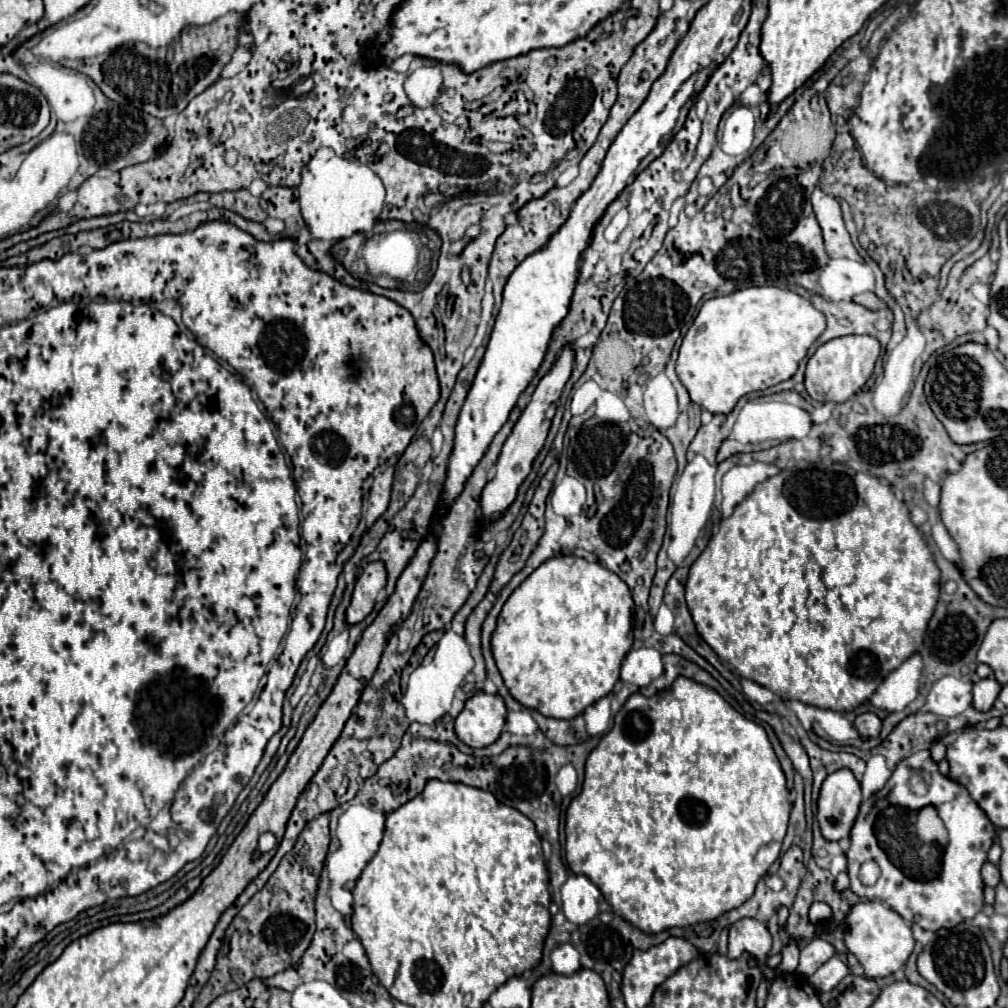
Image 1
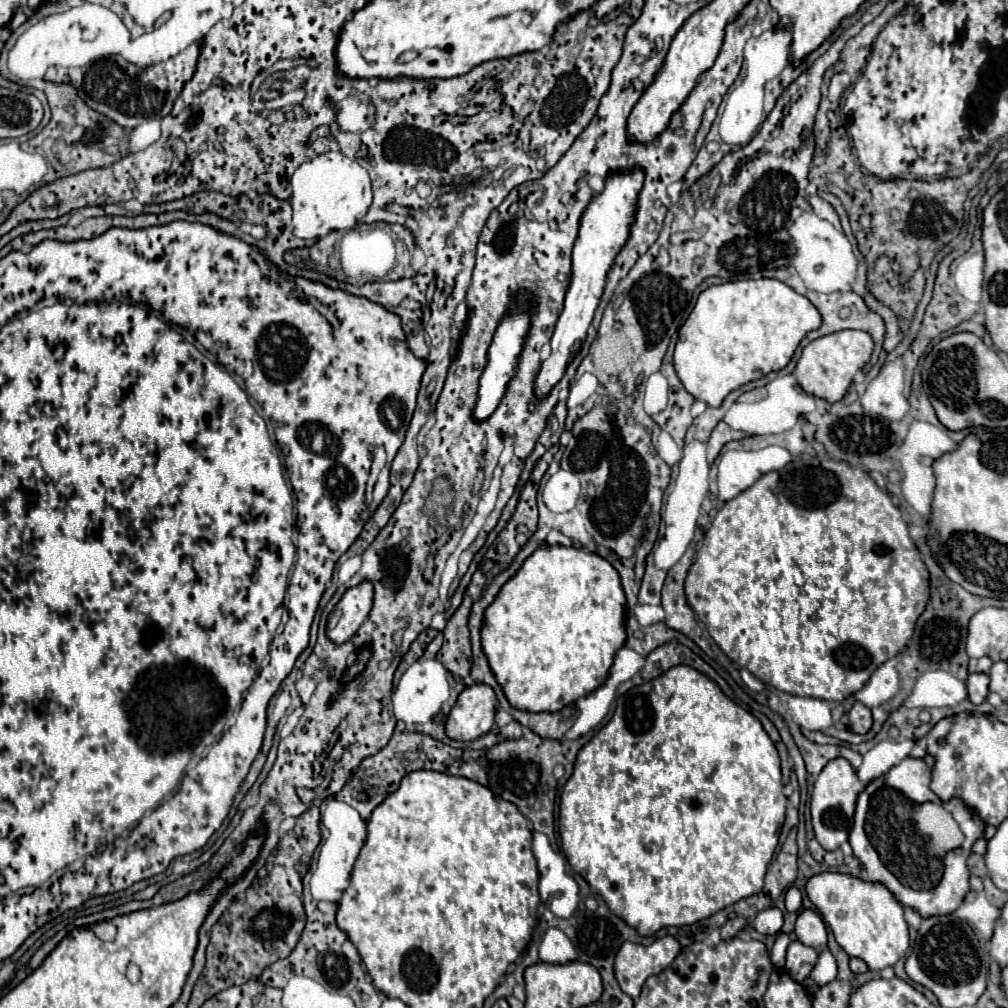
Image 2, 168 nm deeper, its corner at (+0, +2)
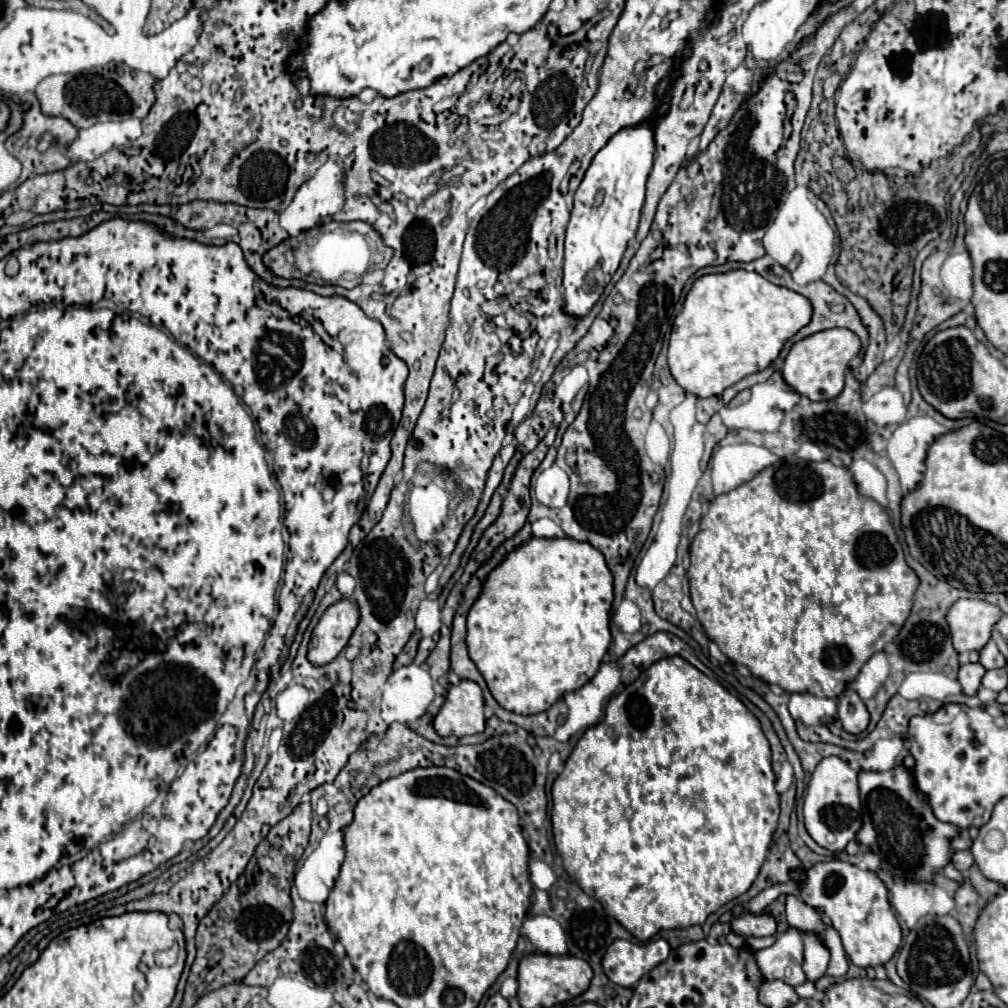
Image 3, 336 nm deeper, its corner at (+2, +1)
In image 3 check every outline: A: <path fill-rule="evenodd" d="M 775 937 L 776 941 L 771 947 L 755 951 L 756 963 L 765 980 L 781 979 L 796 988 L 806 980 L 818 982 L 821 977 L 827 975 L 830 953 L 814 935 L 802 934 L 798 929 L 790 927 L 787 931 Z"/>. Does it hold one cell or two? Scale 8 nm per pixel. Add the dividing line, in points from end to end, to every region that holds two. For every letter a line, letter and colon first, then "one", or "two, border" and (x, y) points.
A: two, border (803, 934), (801, 968), (807, 979)

